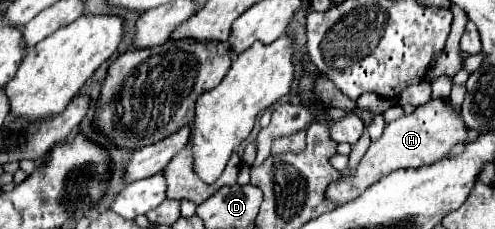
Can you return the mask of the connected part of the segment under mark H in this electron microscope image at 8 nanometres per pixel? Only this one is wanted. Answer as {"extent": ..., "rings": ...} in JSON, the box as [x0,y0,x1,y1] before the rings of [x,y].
{"extent":[325,99,469,205],"rings":[[[431,99],[415,107],[413,113],[403,115],[397,121],[389,123],[383,135],[371,143],[361,163],[357,165],[355,173],[345,171],[343,177],[337,183],[333,183],[333,187],[327,187],[325,195],[333,203],[343,205],[351,199],[357,199],[367,187],[371,187],[373,183],[377,183],[395,169],[421,167],[427,163],[435,163],[435,159],[447,157],[455,145],[467,141],[467,135],[469,135],[469,127],[465,125],[461,111],[457,111],[449,99]]]}

